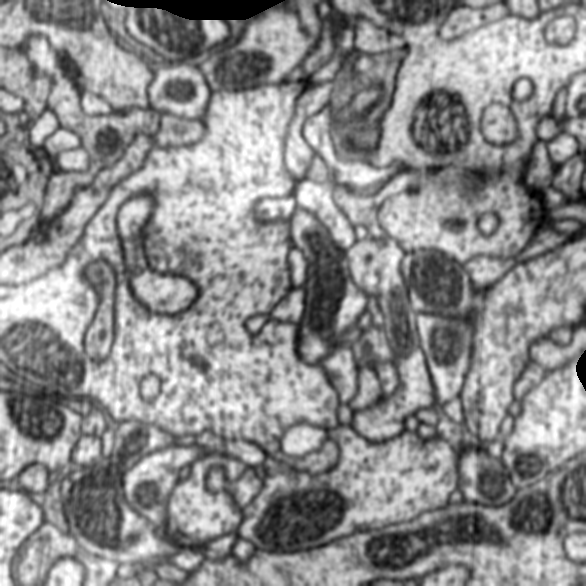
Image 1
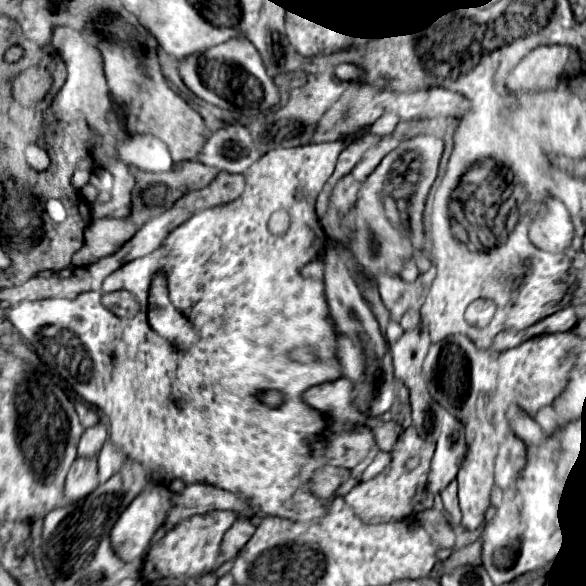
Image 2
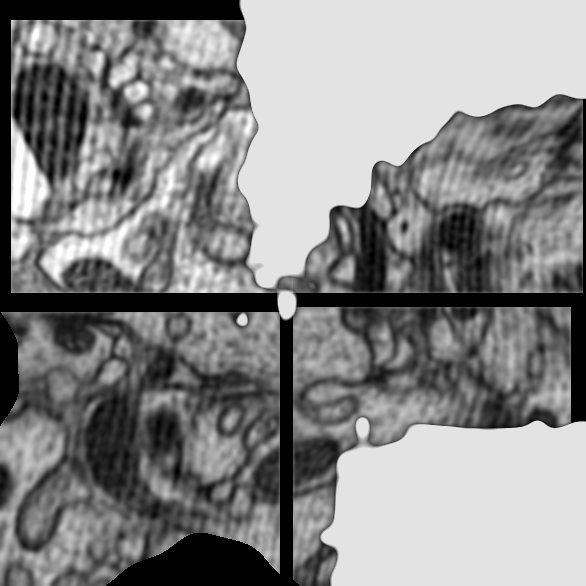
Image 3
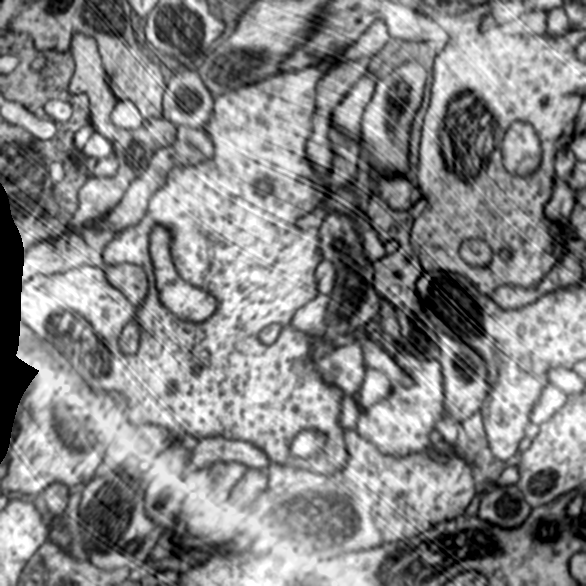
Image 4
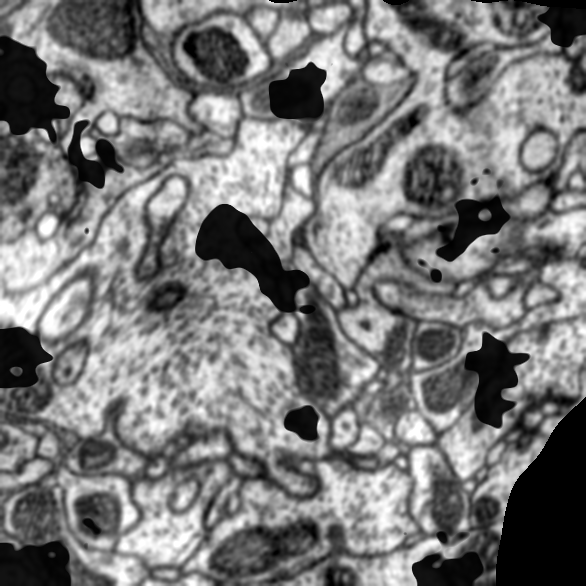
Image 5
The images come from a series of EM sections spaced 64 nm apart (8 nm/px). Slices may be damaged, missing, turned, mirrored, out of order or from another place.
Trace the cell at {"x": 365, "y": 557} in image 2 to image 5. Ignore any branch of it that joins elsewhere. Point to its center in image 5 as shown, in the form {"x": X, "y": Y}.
{"x": 276, "y": 538}

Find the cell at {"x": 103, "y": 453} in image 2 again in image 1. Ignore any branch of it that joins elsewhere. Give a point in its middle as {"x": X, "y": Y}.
{"x": 109, "y": 436}

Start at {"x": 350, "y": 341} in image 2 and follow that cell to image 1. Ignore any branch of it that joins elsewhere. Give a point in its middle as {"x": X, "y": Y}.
{"x": 298, "y": 264}

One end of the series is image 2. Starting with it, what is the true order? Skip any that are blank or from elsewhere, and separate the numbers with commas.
2, 4, 1, 3, 5

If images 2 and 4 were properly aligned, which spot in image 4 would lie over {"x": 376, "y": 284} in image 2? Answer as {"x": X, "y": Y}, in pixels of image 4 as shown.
{"x": 370, "y": 216}

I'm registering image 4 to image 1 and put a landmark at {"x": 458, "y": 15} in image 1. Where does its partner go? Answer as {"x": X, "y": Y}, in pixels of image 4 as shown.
{"x": 489, "y": 17}

